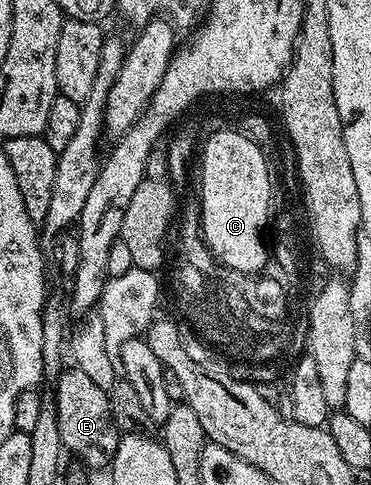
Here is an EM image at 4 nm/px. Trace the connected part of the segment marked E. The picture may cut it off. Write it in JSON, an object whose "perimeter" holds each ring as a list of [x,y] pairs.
{"perimeter":[[[76,366],[67,367],[56,381],[58,397],[52,400],[52,407],[56,410],[56,418],[60,426],[60,438],[63,449],[78,459],[83,460],[90,468],[109,469],[116,454],[119,430],[114,424],[110,397],[107,389],[96,386],[84,370]]]}

